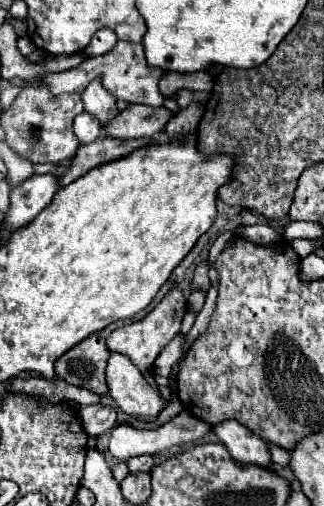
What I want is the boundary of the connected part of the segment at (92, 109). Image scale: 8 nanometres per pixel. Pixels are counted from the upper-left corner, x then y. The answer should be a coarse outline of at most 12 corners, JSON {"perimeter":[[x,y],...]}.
{"perimeter":[[90,83],[82,95],[84,111],[106,127],[116,115],[116,99]]}

